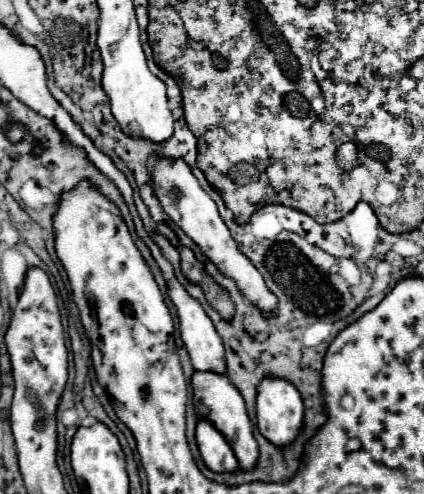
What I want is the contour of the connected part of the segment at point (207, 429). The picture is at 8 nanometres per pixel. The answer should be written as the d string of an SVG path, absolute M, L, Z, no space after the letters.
M198 420L196 426L196 442L200 448L200 454L204 458L204 464L214 472L234 472L238 468L238 460L226 444L226 438L210 424L210 420Z

